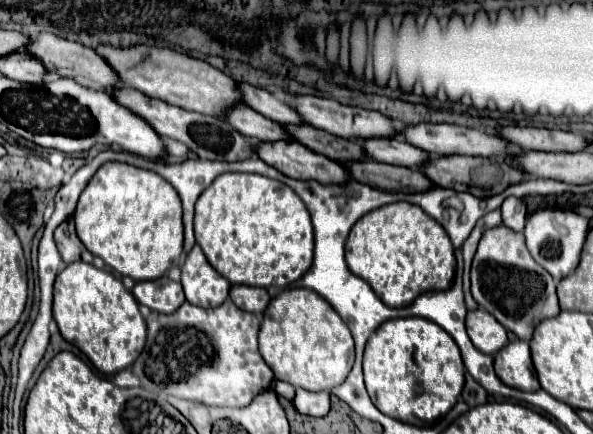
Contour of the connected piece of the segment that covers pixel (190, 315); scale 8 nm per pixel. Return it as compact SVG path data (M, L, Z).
M226 299L216 309L202 309L196 305L190 305L188 301L172 315L162 313L150 313L148 323L148 339L146 347L132 365L132 371L142 381L142 387L148 387L148 391L156 391L162 395L172 395L188 401L198 401L204 405L216 405L216 407L246 407L252 403L252 399L266 391L272 381L274 373L258 353L258 331L260 331L260 317L254 313L246 313L238 309L230 299Z

